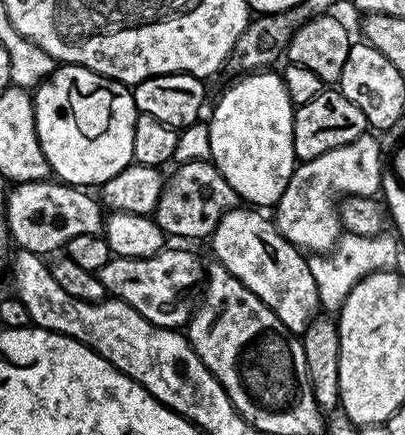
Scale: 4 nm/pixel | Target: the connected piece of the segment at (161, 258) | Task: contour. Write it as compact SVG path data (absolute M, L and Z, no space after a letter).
M165 247L150 258L111 256L110 261L104 263L104 267L98 270L97 275L100 283L104 283L107 294L113 300L128 303L128 307L140 311L140 315L144 315L144 319L148 319L160 327L181 330L189 322L196 308L196 302L199 300L200 290L204 285L204 264L202 265L201 259L190 249Z

